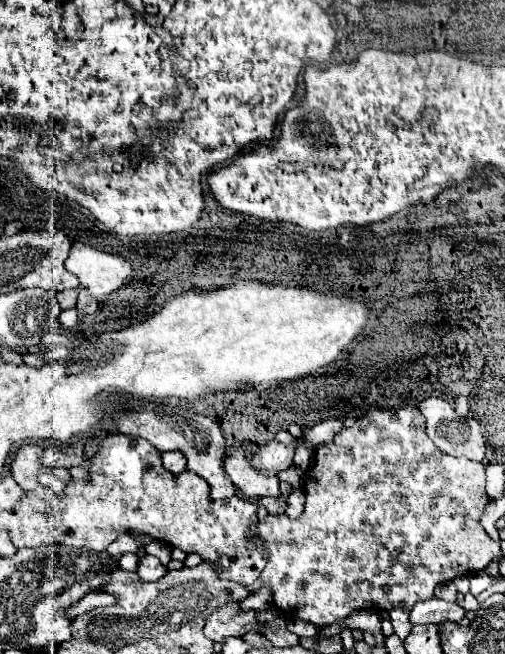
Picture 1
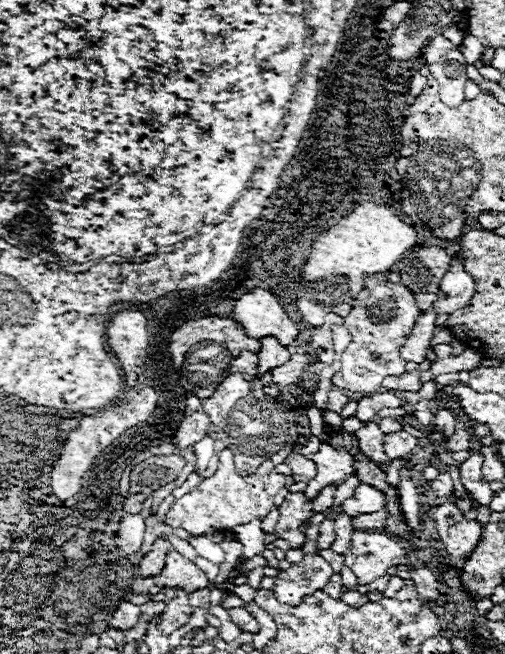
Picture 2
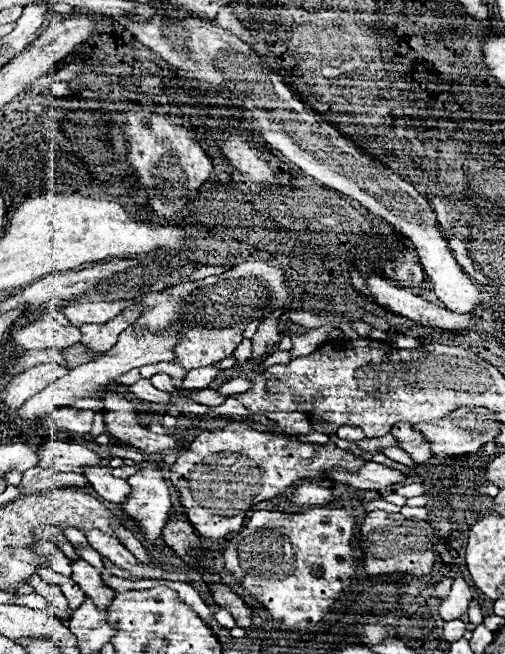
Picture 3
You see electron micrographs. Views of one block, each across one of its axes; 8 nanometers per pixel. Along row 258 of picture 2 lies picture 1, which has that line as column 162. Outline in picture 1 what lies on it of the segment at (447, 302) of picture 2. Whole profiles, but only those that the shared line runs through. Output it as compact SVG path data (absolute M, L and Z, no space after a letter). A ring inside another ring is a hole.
M164 452L162 454L162 462L164 462L164 468L168 468L170 472L184 472L186 470L186 460L180 452Z

